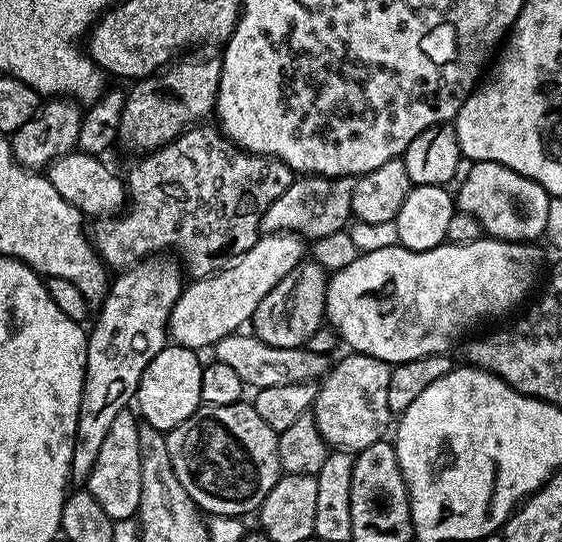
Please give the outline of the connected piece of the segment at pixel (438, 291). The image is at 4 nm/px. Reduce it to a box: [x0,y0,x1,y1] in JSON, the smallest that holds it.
[324,237,540,365]

